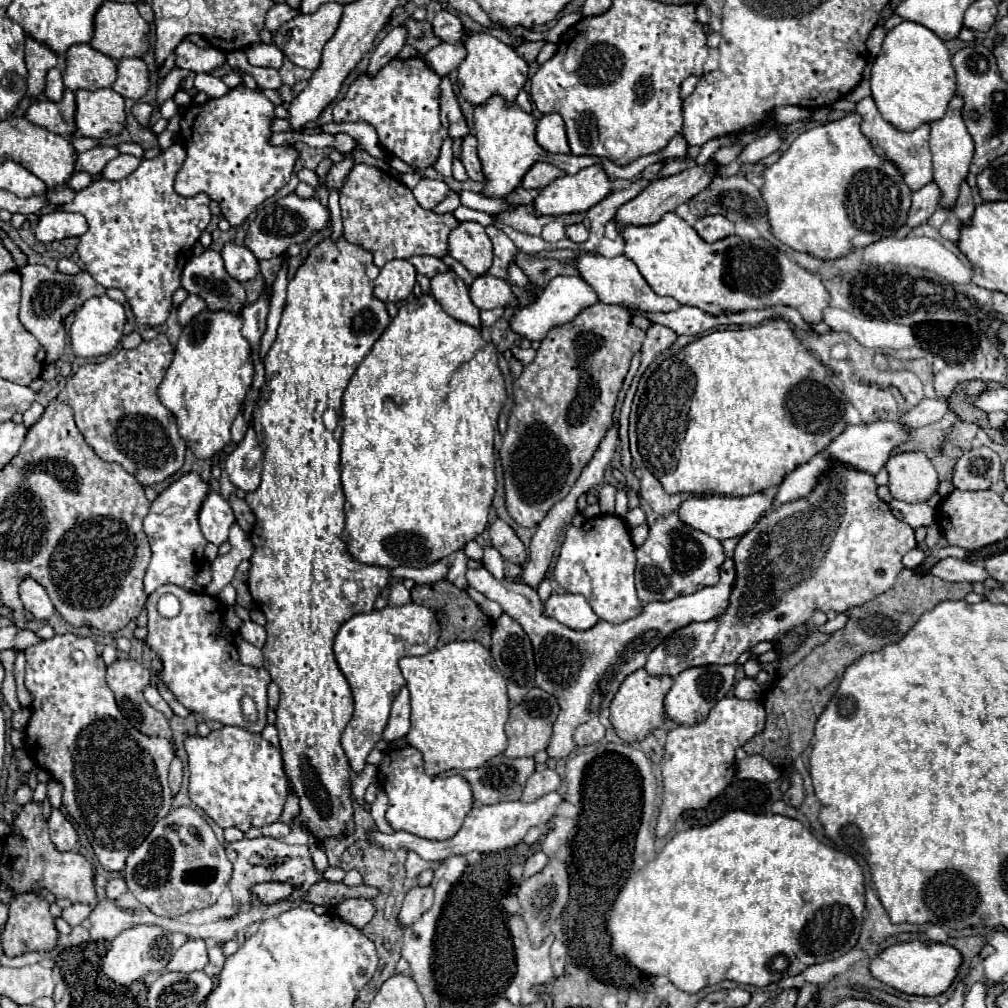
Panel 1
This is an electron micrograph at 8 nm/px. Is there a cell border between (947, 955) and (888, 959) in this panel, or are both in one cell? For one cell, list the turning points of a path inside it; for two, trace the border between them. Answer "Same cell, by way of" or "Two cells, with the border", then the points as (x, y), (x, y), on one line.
Same cell, by way of (918, 957)

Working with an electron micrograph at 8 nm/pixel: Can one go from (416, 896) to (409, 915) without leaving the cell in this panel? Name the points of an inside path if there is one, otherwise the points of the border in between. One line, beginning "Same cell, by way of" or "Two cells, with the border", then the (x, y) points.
Same cell, by way of (416, 906)

